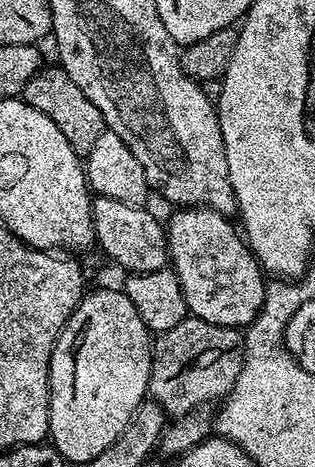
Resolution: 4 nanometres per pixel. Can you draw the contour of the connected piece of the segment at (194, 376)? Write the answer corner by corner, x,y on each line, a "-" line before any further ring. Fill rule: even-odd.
187,315
171,331
156,334
152,342
153,362
148,396
163,407
170,418
185,417
208,401
220,402
233,390
245,362
245,338
241,329
207,323

